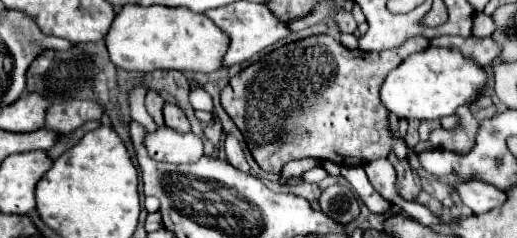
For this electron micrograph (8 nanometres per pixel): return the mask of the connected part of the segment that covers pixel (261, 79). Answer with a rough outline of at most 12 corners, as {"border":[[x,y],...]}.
{"border":[[429,39],[287,43],[221,105],[261,169],[363,165],[399,143],[379,87]]}

